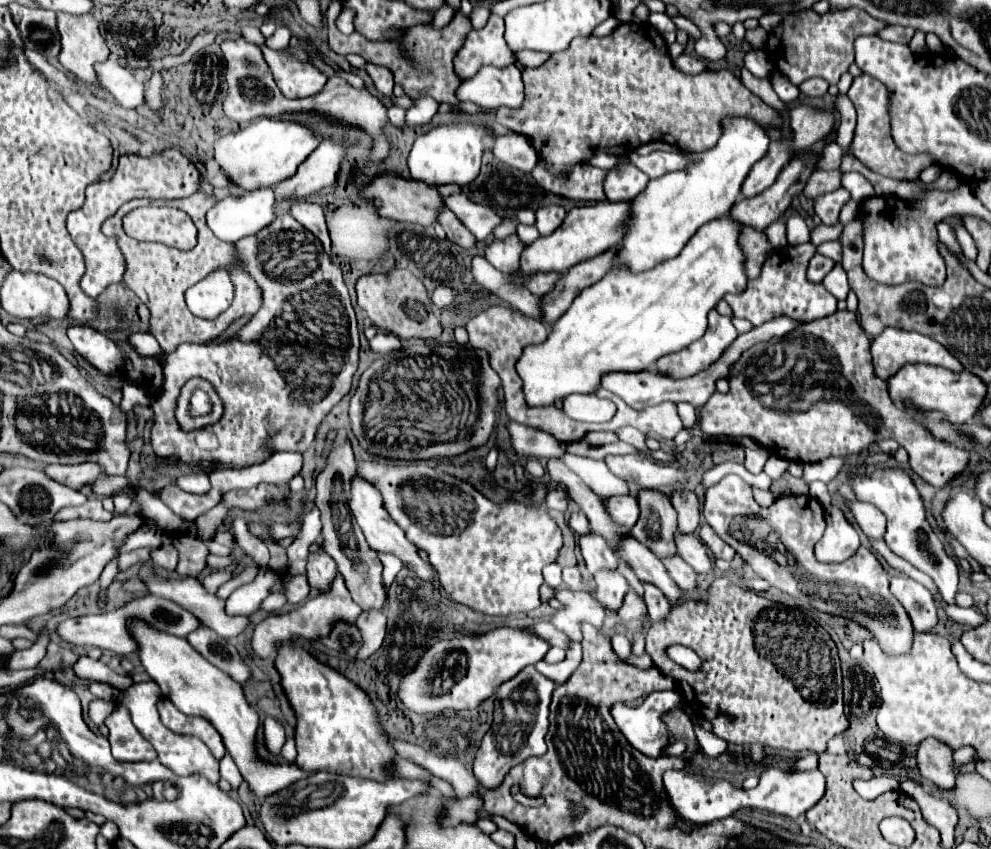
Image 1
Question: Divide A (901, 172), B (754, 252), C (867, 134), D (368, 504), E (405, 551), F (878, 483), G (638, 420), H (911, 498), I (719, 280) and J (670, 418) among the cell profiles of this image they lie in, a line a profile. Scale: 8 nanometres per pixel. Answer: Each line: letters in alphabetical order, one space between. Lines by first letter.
A C
B
D E
F H
G J
I

